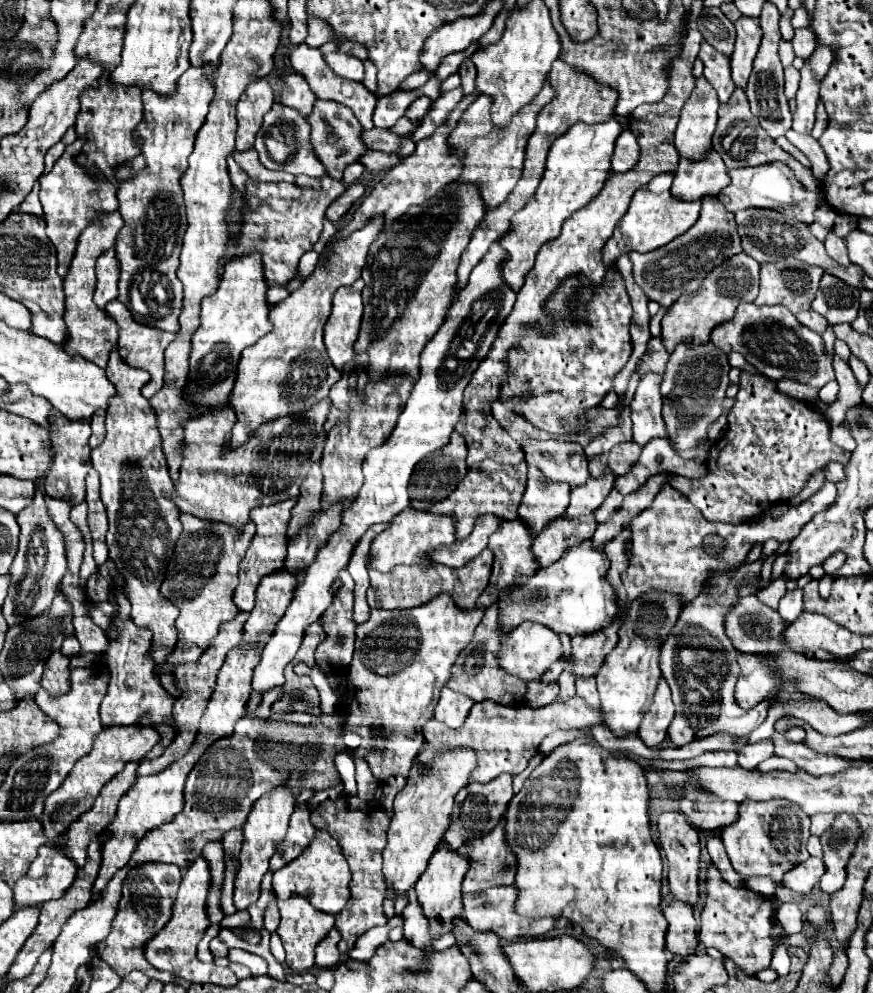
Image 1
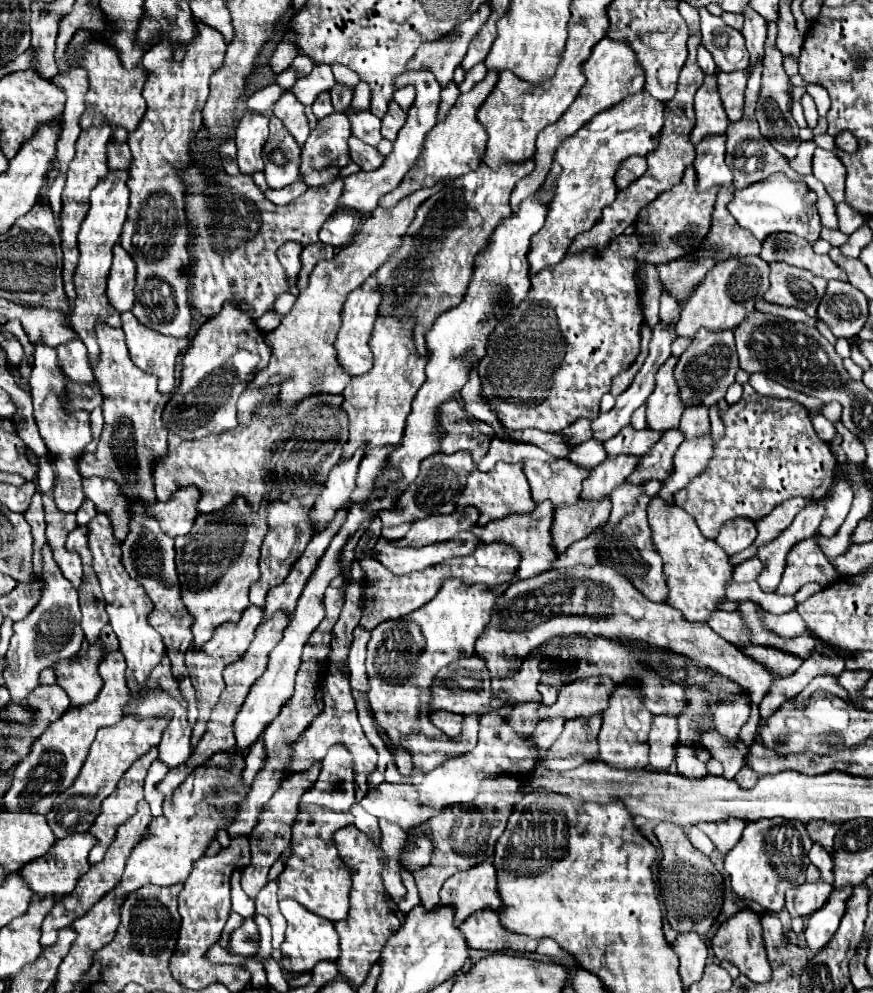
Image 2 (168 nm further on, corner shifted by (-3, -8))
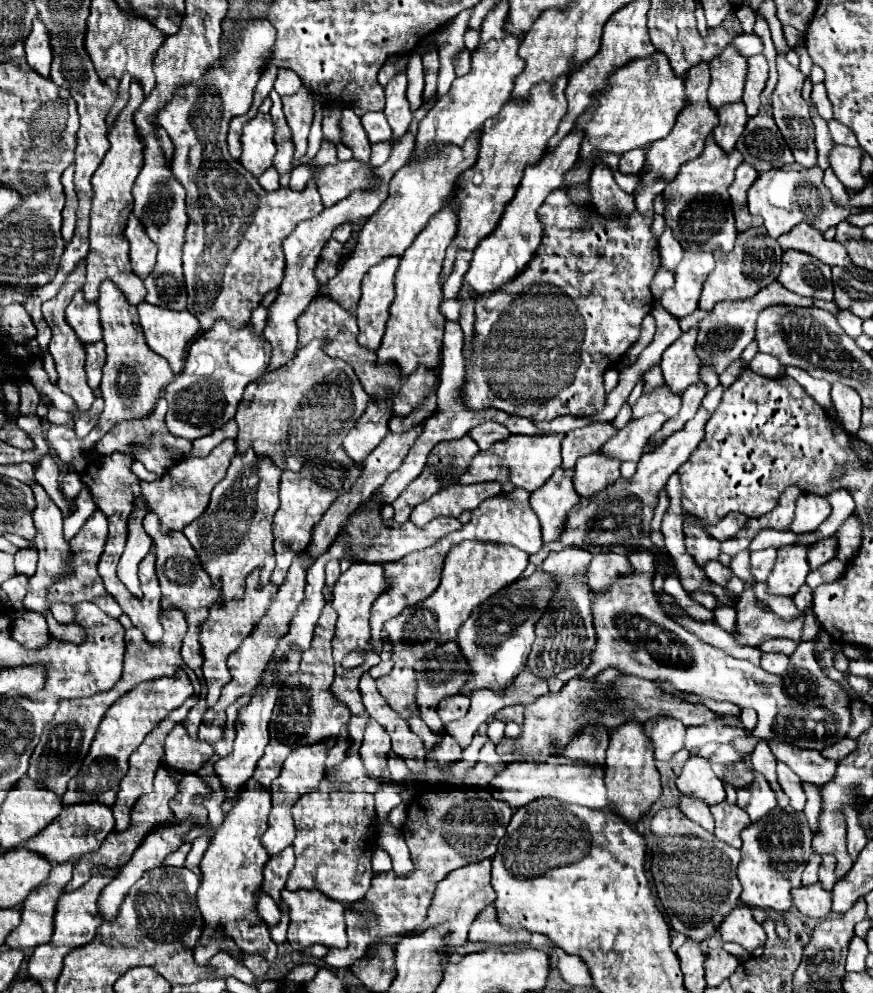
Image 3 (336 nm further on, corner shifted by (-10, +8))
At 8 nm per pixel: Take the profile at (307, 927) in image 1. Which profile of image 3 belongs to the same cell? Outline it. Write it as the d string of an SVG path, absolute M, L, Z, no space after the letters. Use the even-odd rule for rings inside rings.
M282 890L282 900L290 908L290 926L288 942L294 950L306 950L314 944L324 944L330 948L346 948L346 924L344 924L344 906L318 890Z

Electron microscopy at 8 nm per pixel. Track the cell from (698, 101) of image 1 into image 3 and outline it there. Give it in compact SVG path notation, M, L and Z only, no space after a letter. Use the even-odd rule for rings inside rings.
M728 44L712 62L712 82L708 88L708 100L714 108L736 102L742 98L744 82L748 74L748 58L740 56L736 46Z

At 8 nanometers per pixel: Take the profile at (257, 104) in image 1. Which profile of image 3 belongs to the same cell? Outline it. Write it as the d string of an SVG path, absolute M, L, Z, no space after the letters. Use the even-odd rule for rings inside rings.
M256 114L244 124L242 130L242 156L240 164L256 178L272 166L276 146L274 146L274 124L270 114Z

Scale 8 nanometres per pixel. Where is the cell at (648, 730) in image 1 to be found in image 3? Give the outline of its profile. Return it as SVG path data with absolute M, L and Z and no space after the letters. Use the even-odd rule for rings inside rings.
M658 718L658 720L650 720L644 726L644 732L654 746L654 758L668 762L682 748L686 726L678 720Z

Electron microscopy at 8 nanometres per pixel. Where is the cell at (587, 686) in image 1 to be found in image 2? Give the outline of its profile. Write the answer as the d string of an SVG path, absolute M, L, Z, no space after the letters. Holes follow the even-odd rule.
M597 714L589 718L567 720L563 734L551 746L551 754L557 758L567 758L571 754L583 754L587 758L597 758L599 728L601 728L601 716Z

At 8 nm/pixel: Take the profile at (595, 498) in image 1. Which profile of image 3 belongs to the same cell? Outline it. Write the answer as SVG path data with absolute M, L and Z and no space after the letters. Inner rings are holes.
M660 412L630 420L622 430L616 432L616 436L612 440L608 440L608 444L604 444L600 454L612 456L618 460L638 462L642 456L642 448L652 438L652 434L662 428L662 424L666 420L668 420L668 416L664 416Z

